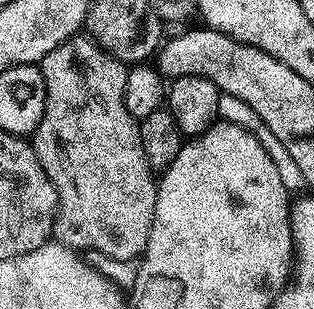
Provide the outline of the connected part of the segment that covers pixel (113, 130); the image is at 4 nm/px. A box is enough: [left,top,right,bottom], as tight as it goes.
[33,34,157,261]

